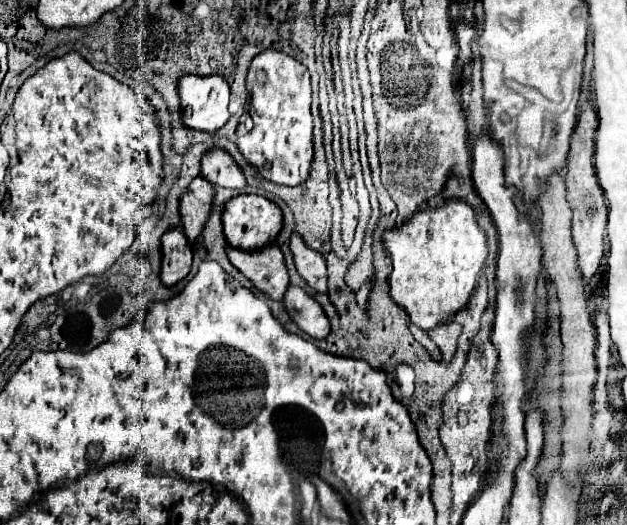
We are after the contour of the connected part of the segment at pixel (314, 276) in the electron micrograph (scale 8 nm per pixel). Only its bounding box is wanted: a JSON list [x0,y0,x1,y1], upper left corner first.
[290,233,326,293]

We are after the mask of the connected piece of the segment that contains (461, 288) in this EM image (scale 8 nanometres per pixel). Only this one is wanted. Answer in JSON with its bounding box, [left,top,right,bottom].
[382,199,488,331]

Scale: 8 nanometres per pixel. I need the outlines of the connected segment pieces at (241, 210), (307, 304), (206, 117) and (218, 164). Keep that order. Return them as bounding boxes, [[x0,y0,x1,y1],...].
[[222,195,282,251],[284,285,330,339],[178,75,230,131],[202,147,246,189]]

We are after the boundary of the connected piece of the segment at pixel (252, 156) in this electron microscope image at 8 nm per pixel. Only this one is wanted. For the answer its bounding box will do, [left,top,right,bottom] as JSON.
[236,49,312,185]

